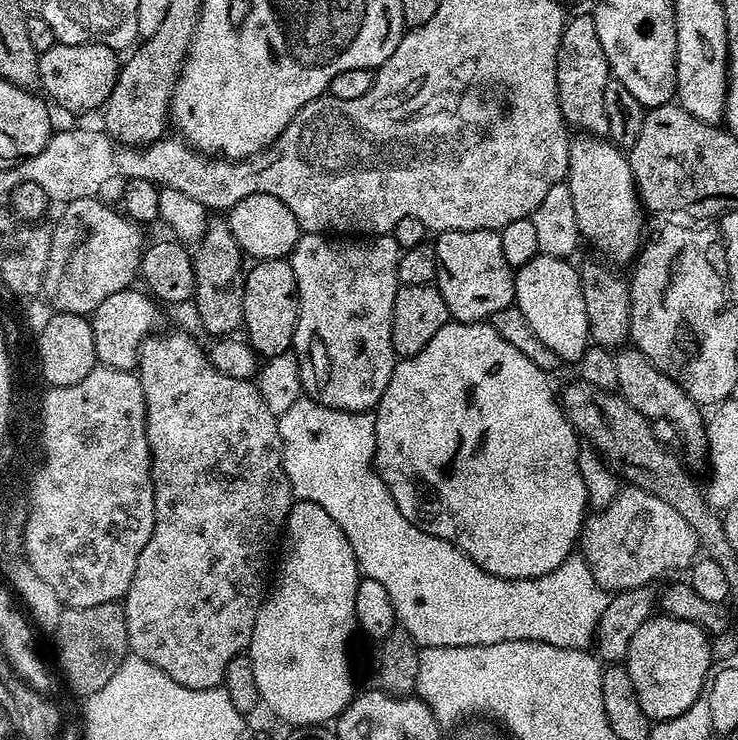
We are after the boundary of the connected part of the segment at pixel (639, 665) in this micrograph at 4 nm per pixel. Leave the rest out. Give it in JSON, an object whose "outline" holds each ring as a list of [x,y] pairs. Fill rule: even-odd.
{"outline":[[[653,614],[638,626],[634,638],[630,638],[626,667],[634,682],[634,694],[638,694],[638,703],[649,720],[678,718],[678,714],[686,714],[694,706],[714,663],[708,641],[709,634],[694,622],[665,614]]]}

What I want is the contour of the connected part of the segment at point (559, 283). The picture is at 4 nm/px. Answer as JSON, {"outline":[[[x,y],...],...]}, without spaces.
{"outline":[[[537,255],[530,258],[520,268],[515,269],[516,299],[514,304],[520,308],[522,315],[529,323],[531,330],[538,336],[543,345],[554,350],[554,354],[562,362],[578,362],[584,357],[584,352],[590,346],[588,334],[588,319],[586,318],[586,302],[582,299],[582,282],[577,265],[565,258],[554,258],[553,256]]]}

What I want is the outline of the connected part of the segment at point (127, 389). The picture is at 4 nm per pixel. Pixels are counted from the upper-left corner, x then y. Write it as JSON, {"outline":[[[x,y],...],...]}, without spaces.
{"outline":[[[97,366],[94,370],[90,370],[90,374],[86,374],[86,378],[82,378],[82,382],[77,382],[76,388],[60,387],[60,392],[52,392],[52,396],[48,396],[48,404],[44,404],[44,440],[46,442],[46,462],[44,463],[44,469],[38,470],[36,484],[32,484],[32,492],[30,493],[30,506],[36,507],[36,512],[32,512],[32,524],[28,524],[28,556],[30,562],[36,564],[36,572],[40,572],[40,576],[44,576],[44,580],[48,580],[48,584],[52,584],[52,588],[56,588],[56,592],[60,592],[60,596],[64,596],[64,600],[69,600],[75,608],[89,608],[90,606],[102,606],[107,602],[123,601],[124,595],[130,590],[130,582],[134,578],[134,566],[138,566],[138,554],[142,554],[142,546],[146,546],[146,542],[150,542],[150,534],[154,530],[152,455],[146,438],[146,398],[142,394],[142,382],[139,375],[135,371],[127,372],[117,368]]]}

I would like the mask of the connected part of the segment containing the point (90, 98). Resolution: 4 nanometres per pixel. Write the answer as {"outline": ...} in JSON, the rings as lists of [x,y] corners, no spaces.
{"outline":[[[57,42],[53,48],[39,53],[38,75],[40,75],[39,87],[48,91],[47,99],[53,105],[65,108],[68,112],[92,112],[103,109],[104,103],[110,98],[110,90],[114,90],[114,82],[120,73],[122,63],[117,49],[105,44],[61,44]]]}

